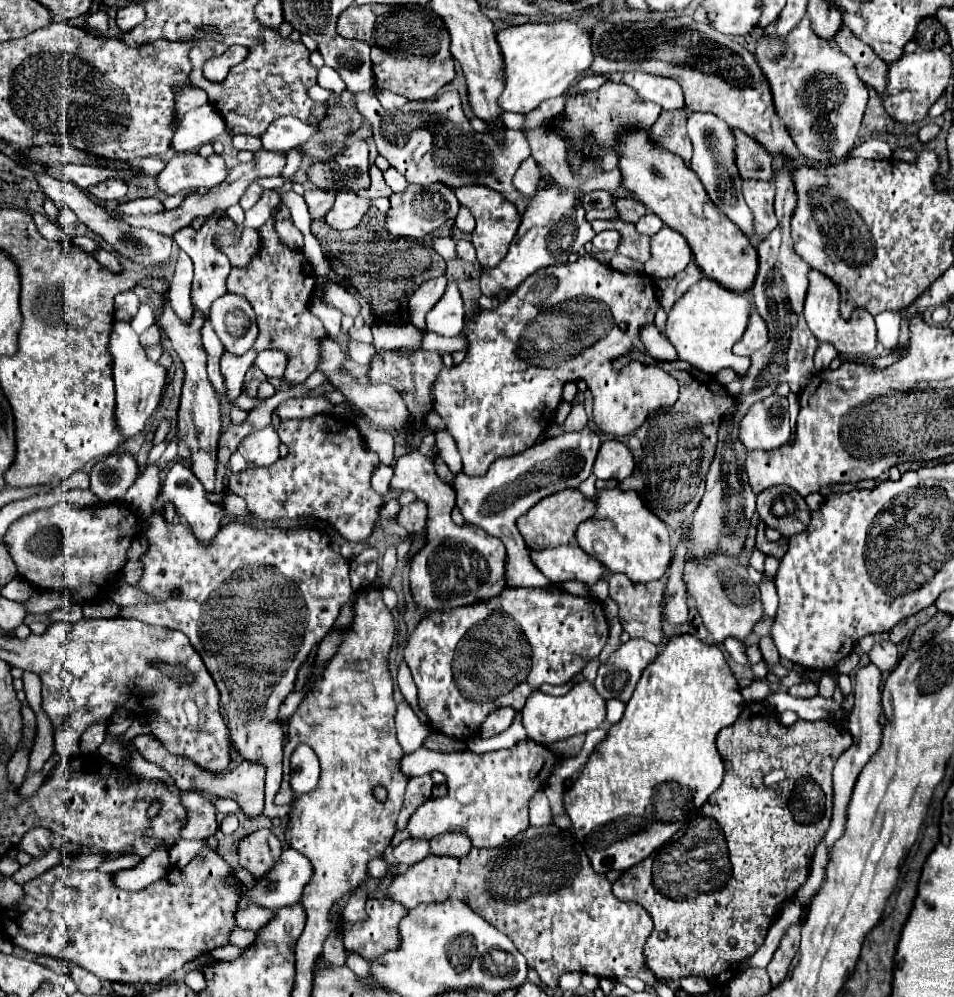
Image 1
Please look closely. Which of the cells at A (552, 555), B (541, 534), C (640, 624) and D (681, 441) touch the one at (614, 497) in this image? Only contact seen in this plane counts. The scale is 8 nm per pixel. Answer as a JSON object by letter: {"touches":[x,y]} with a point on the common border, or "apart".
{"A":{"touches":[592,556]},"B":{"touches":[585,519]},"C":{"touches":[633,580]},"D":{"touches":[644,503]}}

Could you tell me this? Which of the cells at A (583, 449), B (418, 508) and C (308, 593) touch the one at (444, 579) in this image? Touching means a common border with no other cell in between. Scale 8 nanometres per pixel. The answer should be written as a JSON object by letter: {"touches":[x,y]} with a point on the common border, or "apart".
{"A":{"touches":[499,540]},"B":{"touches":[427,510]},"C":"apart"}

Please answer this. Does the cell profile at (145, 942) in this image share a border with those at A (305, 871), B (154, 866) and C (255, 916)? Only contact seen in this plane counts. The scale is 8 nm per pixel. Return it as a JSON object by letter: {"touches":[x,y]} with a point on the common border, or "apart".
{"A":{"touches":[239,895]},"B":{"touches":[134,890]},"C":{"touches":[234,914]}}

